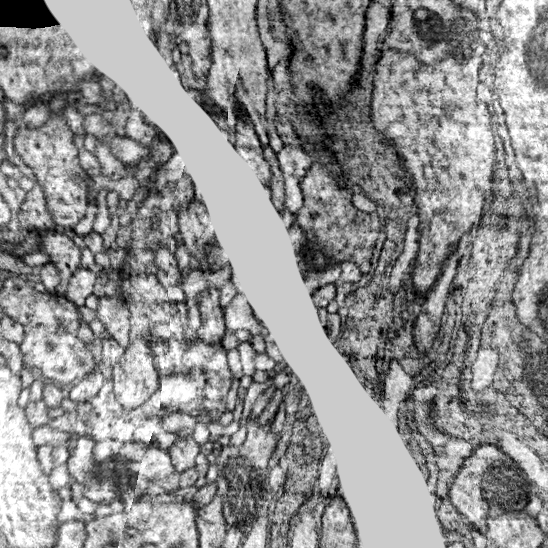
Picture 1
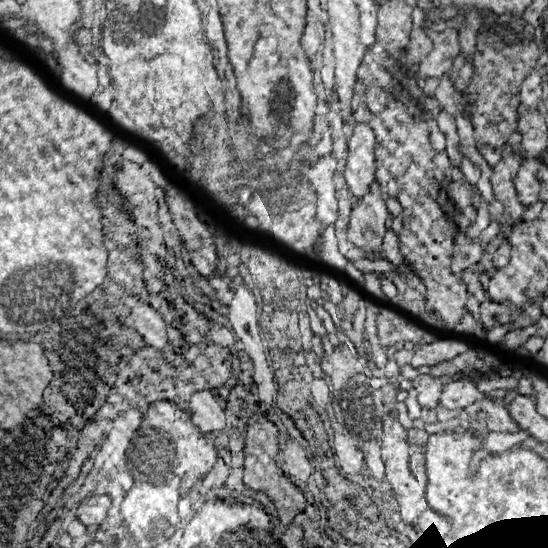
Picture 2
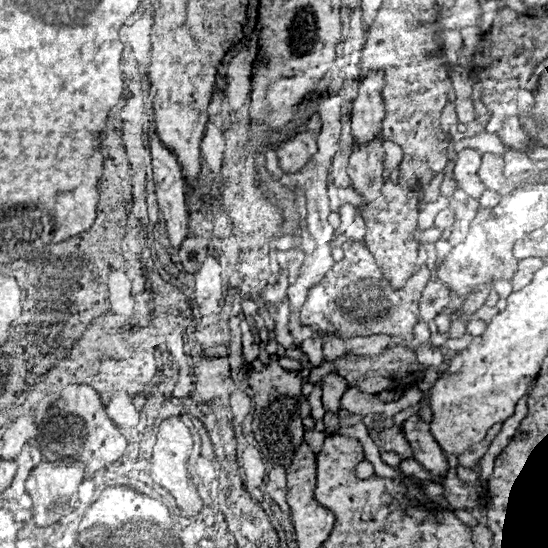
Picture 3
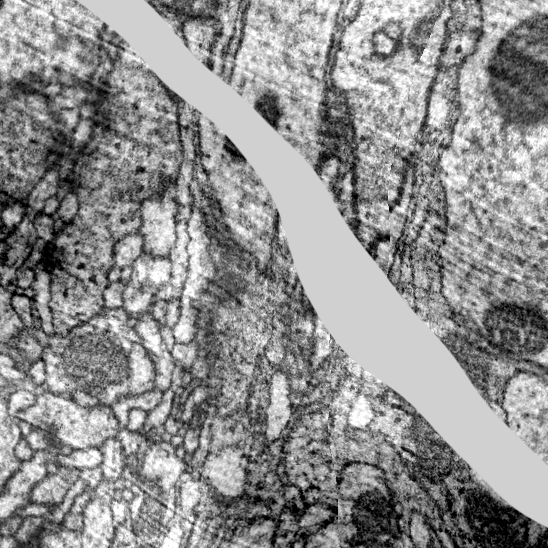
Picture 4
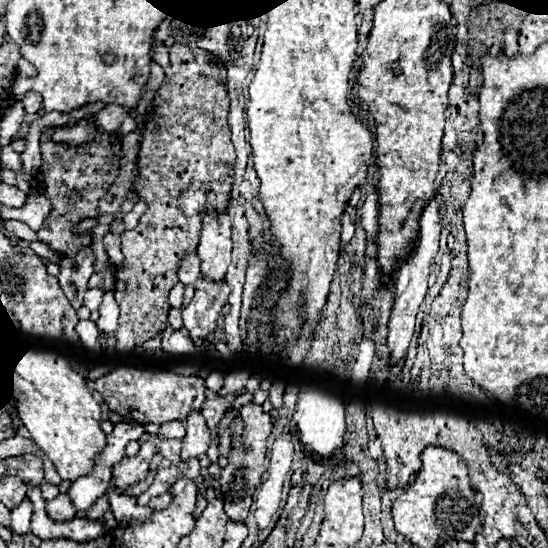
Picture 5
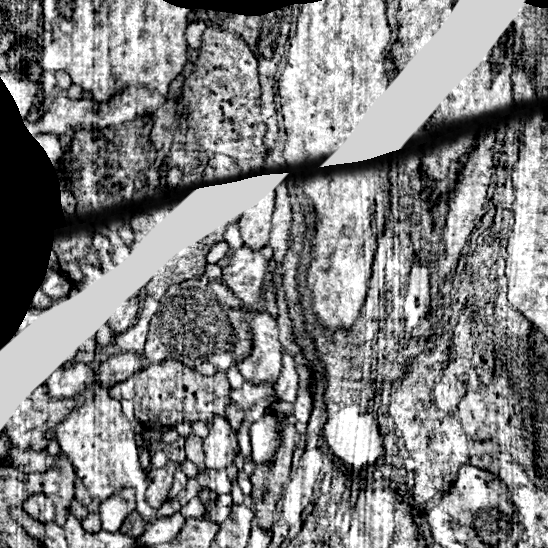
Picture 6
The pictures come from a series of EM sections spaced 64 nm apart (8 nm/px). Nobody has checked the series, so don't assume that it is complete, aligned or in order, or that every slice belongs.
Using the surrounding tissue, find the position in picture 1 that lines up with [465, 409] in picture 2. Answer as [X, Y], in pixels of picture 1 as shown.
[149, 483]

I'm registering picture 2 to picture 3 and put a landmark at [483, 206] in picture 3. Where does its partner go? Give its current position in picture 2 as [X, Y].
[522, 217]

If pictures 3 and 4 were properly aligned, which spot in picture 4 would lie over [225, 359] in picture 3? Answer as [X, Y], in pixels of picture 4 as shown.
[215, 450]

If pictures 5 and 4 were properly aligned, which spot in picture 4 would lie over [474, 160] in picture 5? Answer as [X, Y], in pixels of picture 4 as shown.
[463, 106]

